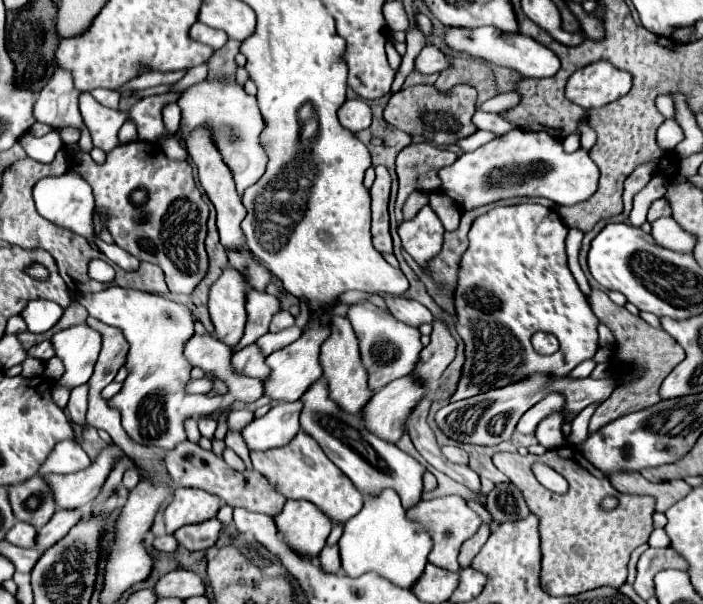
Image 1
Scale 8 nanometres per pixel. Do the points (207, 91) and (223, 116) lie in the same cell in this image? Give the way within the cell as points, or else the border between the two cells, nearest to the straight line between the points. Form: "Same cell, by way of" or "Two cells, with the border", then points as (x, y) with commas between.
Same cell, by way of (211, 104)

